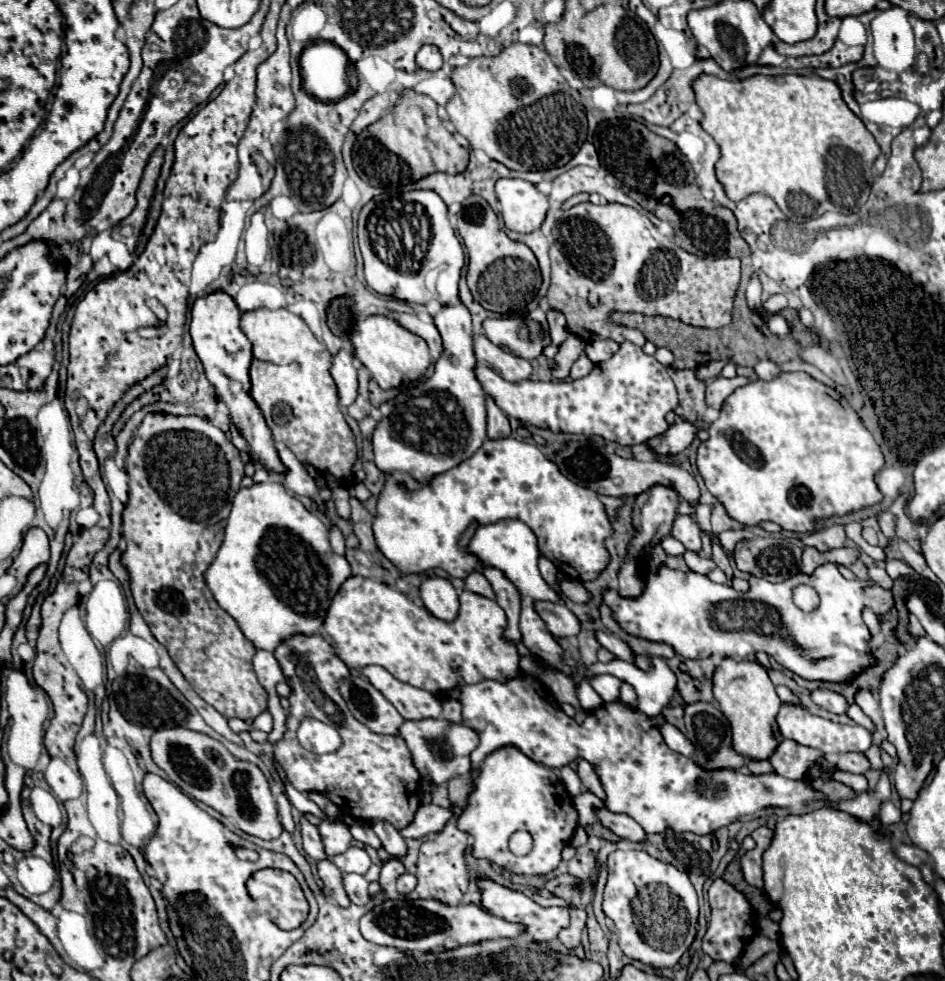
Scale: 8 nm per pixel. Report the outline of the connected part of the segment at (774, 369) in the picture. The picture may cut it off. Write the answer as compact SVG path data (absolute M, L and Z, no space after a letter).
M770 359L760 361L754 369L756 369L758 377L760 377L760 379L764 379L764 381L770 381L770 379L774 379L774 377L778 377L778 375L780 375L780 367L778 367L774 361L770 361Z

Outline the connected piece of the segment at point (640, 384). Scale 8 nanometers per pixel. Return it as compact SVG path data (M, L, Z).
M632 341L620 343L620 349L608 361L594 365L590 375L576 381L510 383L484 365L476 365L476 377L486 395L490 395L506 415L520 423L564 433L600 435L620 445L640 445L664 433L668 429L664 415L678 405L676 387L666 367L652 355L646 355L642 347L632 345Z

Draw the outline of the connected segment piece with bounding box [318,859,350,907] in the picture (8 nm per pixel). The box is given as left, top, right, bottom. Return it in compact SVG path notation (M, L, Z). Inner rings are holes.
M322 859L322 861L318 861L318 875L324 883L324 891L330 897L334 897L340 907L348 907L350 899L342 887L342 871L336 869L336 865L332 865L332 861Z

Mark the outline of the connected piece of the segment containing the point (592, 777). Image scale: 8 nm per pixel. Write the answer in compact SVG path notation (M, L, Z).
M578 761L578 777L580 777L580 781L582 781L582 787L586 789L586 791L590 791L590 793L594 793L596 797L600 797L600 799L604 799L604 791L602 791L602 785L600 785L600 779L598 779L598 775L594 773L594 769L592 769L592 765L588 763L588 761Z

